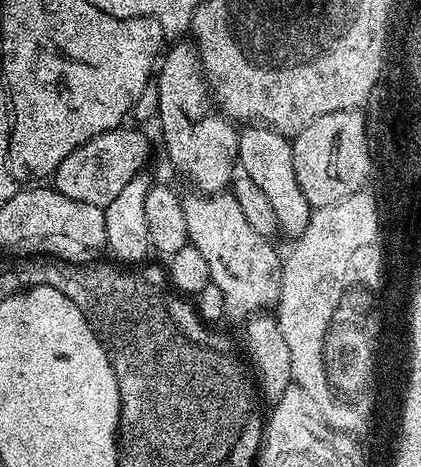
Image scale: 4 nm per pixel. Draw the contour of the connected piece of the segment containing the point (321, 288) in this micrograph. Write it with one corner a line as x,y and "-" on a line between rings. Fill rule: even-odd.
354,195
351,201
332,208
314,208
303,235
295,238
293,250
284,258
281,294
275,306
277,326
283,331
287,351
291,351
291,375
296,388
316,406
329,428
350,435
357,435
353,412
333,405
333,401
329,401
329,389
325,389
325,373
321,373
321,333
325,333
325,321
329,321
333,305
337,305
337,289
341,289
341,277
345,277
345,261
349,261
349,253
353,253
361,241
369,241
369,237
373,237
373,202
366,195

